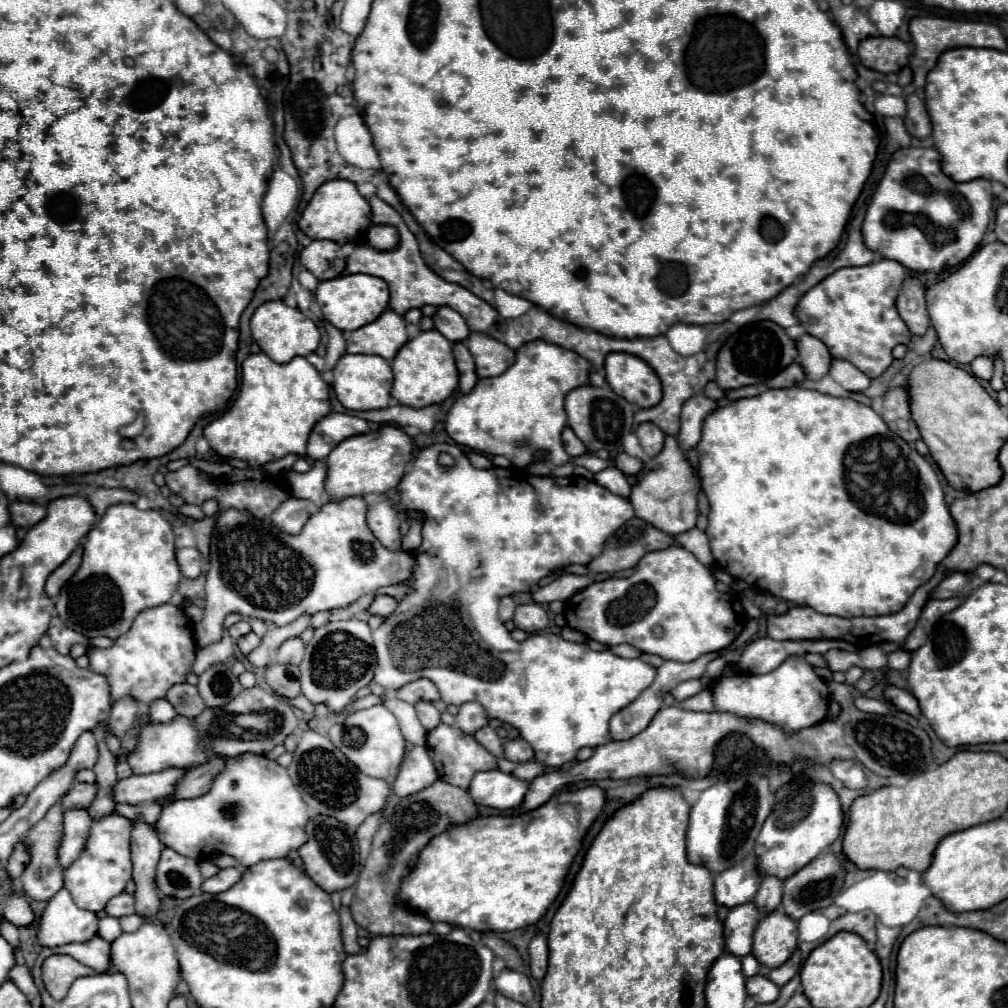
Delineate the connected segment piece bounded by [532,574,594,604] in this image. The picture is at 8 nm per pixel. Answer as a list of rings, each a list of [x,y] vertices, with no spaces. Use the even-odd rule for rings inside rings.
[[[564,574],[558,580],[550,582],[548,586],[542,586],[536,592],[532,592],[532,598],[538,604],[548,604],[548,602],[554,602],[554,600],[568,600],[568,598],[572,598],[576,592],[580,592],[582,588],[586,588],[592,582],[594,582],[592,574],[590,576]]]

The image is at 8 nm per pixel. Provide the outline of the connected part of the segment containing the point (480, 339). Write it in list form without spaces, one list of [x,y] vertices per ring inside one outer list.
[[[472,332],[466,340],[466,346],[468,346],[470,354],[474,356],[478,378],[500,376],[516,360],[514,350],[510,350],[506,344],[502,344],[494,338],[486,338],[486,334]]]

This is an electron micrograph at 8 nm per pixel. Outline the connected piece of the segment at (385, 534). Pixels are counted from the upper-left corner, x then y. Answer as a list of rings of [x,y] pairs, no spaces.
[[[390,498],[378,504],[370,504],[368,510],[368,526],[374,532],[374,536],[388,548],[388,550],[400,550],[402,548],[402,534],[400,534],[400,520],[398,512]]]

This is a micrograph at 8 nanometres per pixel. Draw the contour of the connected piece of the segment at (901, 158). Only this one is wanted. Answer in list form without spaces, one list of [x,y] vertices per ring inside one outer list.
[[[910,146],[892,154],[870,200],[862,222],[862,236],[864,244],[882,258],[896,260],[912,272],[942,274],[944,270],[962,264],[978,250],[990,224],[990,214],[992,190],[988,180],[958,184],[942,172],[936,148]]]

